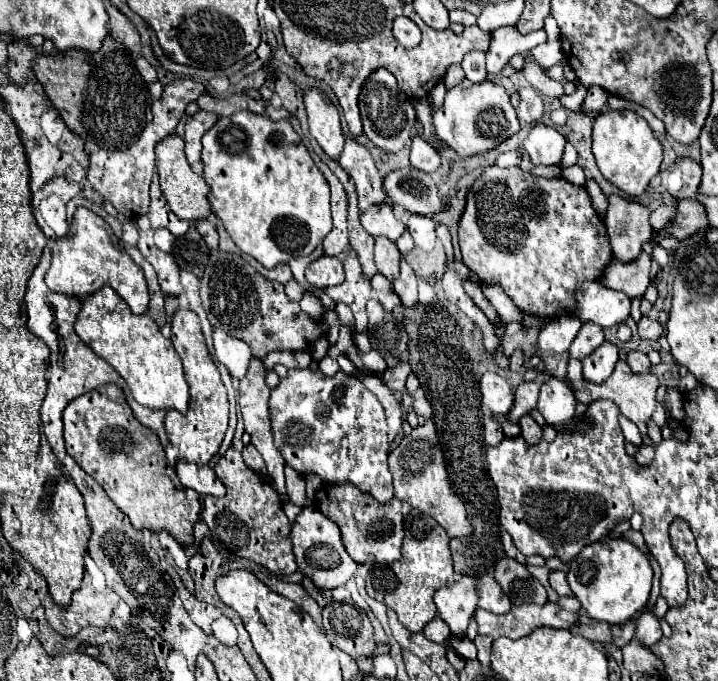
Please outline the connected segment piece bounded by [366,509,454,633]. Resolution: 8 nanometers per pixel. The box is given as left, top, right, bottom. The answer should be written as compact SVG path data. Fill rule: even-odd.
M412 509L404 517L404 533L402 557L394 563L376 563L366 577L366 591L372 599L396 611L400 623L406 625L408 631L418 633L436 617L436 605L432 601L434 591L454 583L450 537L442 525L418 509Z

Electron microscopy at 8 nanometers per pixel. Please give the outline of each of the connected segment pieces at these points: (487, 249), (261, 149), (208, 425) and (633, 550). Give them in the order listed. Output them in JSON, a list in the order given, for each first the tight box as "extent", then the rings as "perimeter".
[{"extent":[460,167,612,317],"perimeter":[[[486,167],[468,189],[466,209],[460,219],[460,249],[464,265],[478,275],[482,283],[500,283],[512,301],[538,317],[572,315],[576,309],[574,291],[586,279],[600,279],[606,263],[612,261],[606,227],[590,205],[584,187],[560,179],[544,179],[522,171],[520,167]]]},{"extent":[202,111,330,269],"perimeter":[[[238,111],[232,117],[220,117],[204,133],[202,145],[202,175],[212,189],[212,213],[222,219],[232,241],[266,269],[288,263],[292,257],[310,255],[330,233],[330,185],[286,119],[272,121],[266,115]]]},{"extent":[166,307,228,465],"perimeter":[[[180,307],[176,309],[176,313],[172,315],[172,343],[184,365],[184,377],[190,387],[190,407],[186,415],[180,415],[178,411],[168,411],[166,433],[170,437],[170,443],[180,449],[180,457],[196,465],[206,465],[218,453],[226,427],[228,427],[226,387],[208,353],[208,347],[198,323],[198,315],[194,311],[180,309]]]},{"extent":[568,539,652,625],"perimeter":[[[602,539],[580,551],[570,561],[568,583],[582,609],[594,621],[606,621],[610,625],[624,625],[634,613],[648,603],[652,589],[652,565],[648,557],[628,539]]]}]

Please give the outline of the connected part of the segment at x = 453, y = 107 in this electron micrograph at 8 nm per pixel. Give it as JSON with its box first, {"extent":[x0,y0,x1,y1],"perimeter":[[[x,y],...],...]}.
{"extent":[432,79,520,157],"perimeter":[[[462,79],[458,85],[448,89],[442,107],[438,107],[432,115],[432,123],[434,123],[436,135],[448,147],[452,147],[460,157],[486,153],[492,147],[500,145],[504,139],[520,131],[516,109],[512,107],[508,93],[504,91],[502,85],[490,83],[490,81],[472,83],[468,79]]]}

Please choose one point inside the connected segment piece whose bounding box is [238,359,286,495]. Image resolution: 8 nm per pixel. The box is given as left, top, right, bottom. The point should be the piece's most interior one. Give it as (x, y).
(254, 393)

